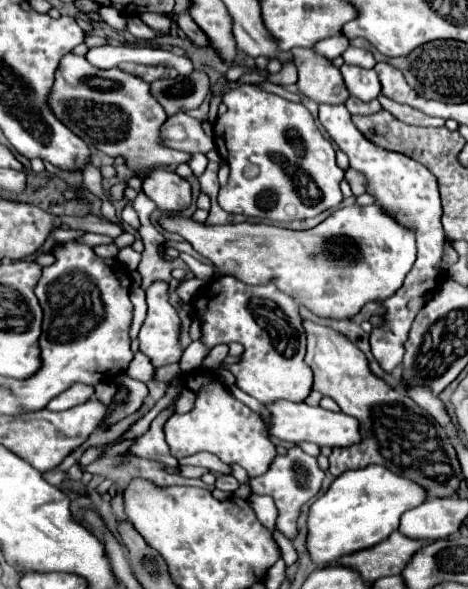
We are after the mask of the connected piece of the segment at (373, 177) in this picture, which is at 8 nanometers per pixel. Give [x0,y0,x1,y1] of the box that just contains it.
[319,105,445,373]

